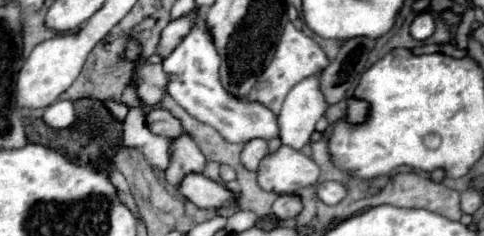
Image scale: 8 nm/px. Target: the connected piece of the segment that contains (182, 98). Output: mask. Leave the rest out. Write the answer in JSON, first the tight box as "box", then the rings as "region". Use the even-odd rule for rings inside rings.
{"box":[164,20,278,142],"region":[[[198,20],[190,34],[178,44],[178,48],[164,58],[164,70],[174,74],[176,80],[168,84],[168,94],[194,118],[204,124],[216,128],[228,142],[248,142],[250,138],[274,138],[278,136],[278,122],[276,116],[258,102],[238,102],[238,98],[230,98],[226,90],[222,90],[218,78],[220,56],[210,42],[210,34],[206,30],[204,20]]]}

